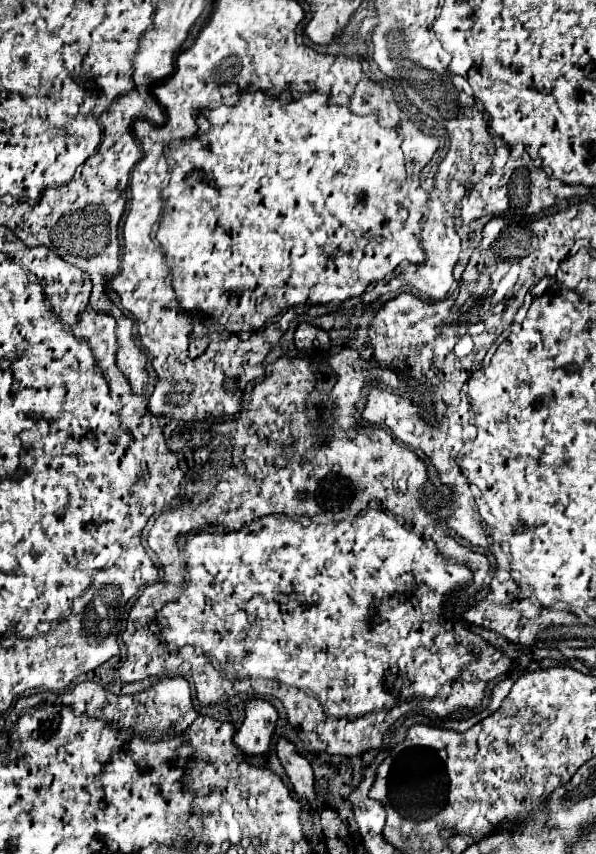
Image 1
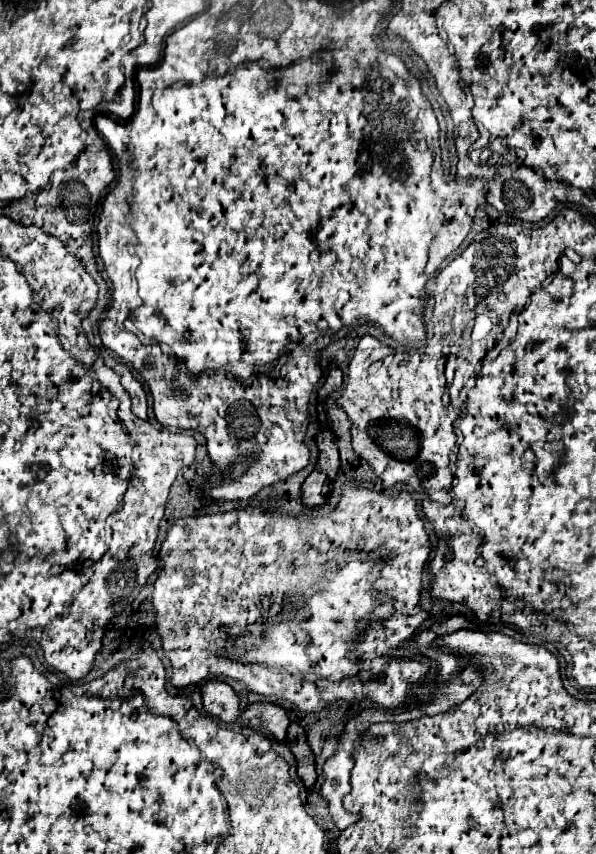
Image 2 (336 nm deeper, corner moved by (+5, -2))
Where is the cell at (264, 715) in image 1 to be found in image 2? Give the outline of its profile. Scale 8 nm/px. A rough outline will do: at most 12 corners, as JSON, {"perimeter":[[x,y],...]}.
{"perimeter":[[220,680],[202,684],[204,710],[222,722],[240,720],[236,692]]}

